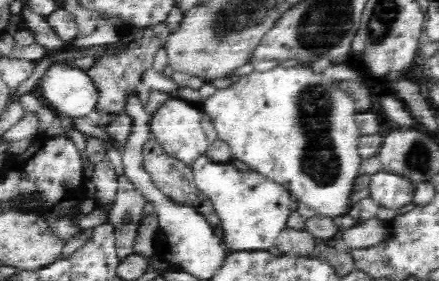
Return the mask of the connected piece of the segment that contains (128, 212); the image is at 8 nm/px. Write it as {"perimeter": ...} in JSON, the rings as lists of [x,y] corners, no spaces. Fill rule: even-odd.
{"perimeter":[[[117,175],[117,195],[113,201],[113,209],[108,215],[108,221],[115,227],[121,220],[131,218],[135,224],[142,222],[140,211],[145,207],[143,196],[135,191],[133,183],[127,179],[127,175]]]}

